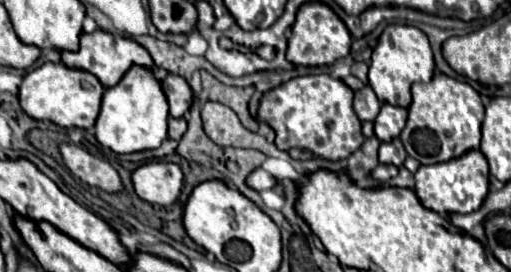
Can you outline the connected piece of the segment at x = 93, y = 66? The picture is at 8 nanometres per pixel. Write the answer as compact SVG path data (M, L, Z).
M95 30L91 34L83 32L79 50L75 50L75 52L61 50L61 60L69 68L79 68L79 70L87 70L87 72L95 74L105 88L115 86L133 64L153 68L153 60L151 60L149 52L141 44L137 44L135 40L125 38L125 36L113 36L113 34L105 32L105 30Z

